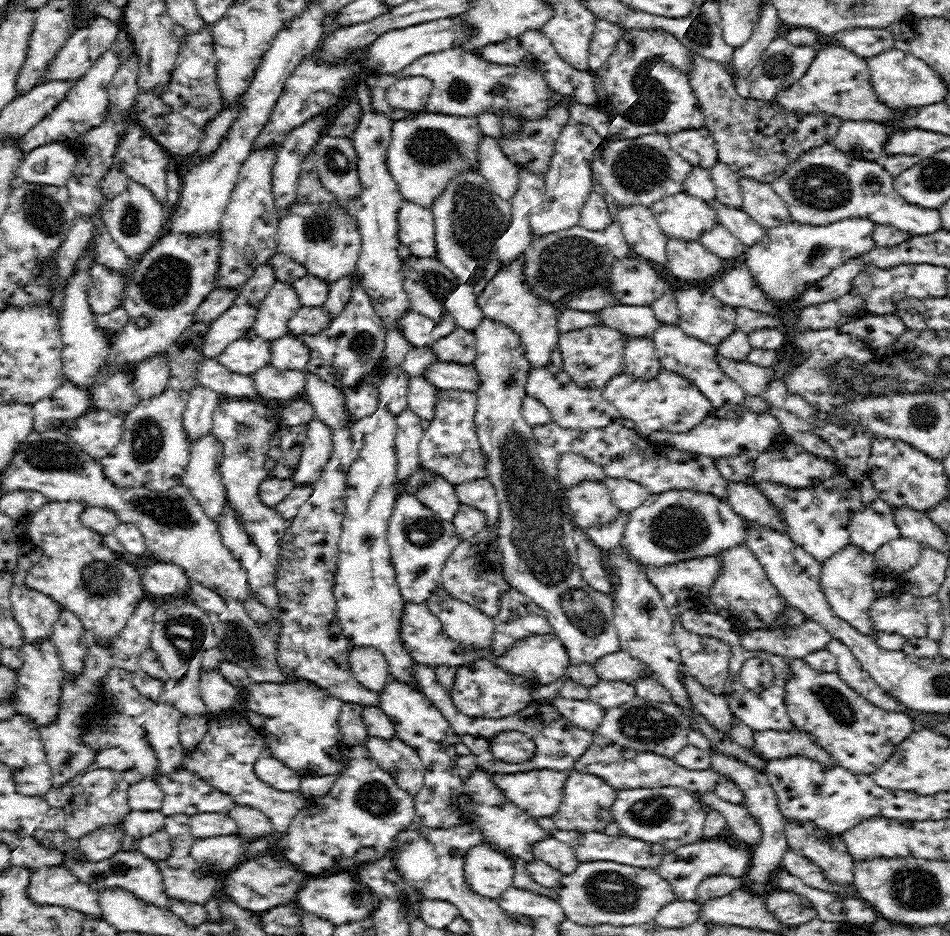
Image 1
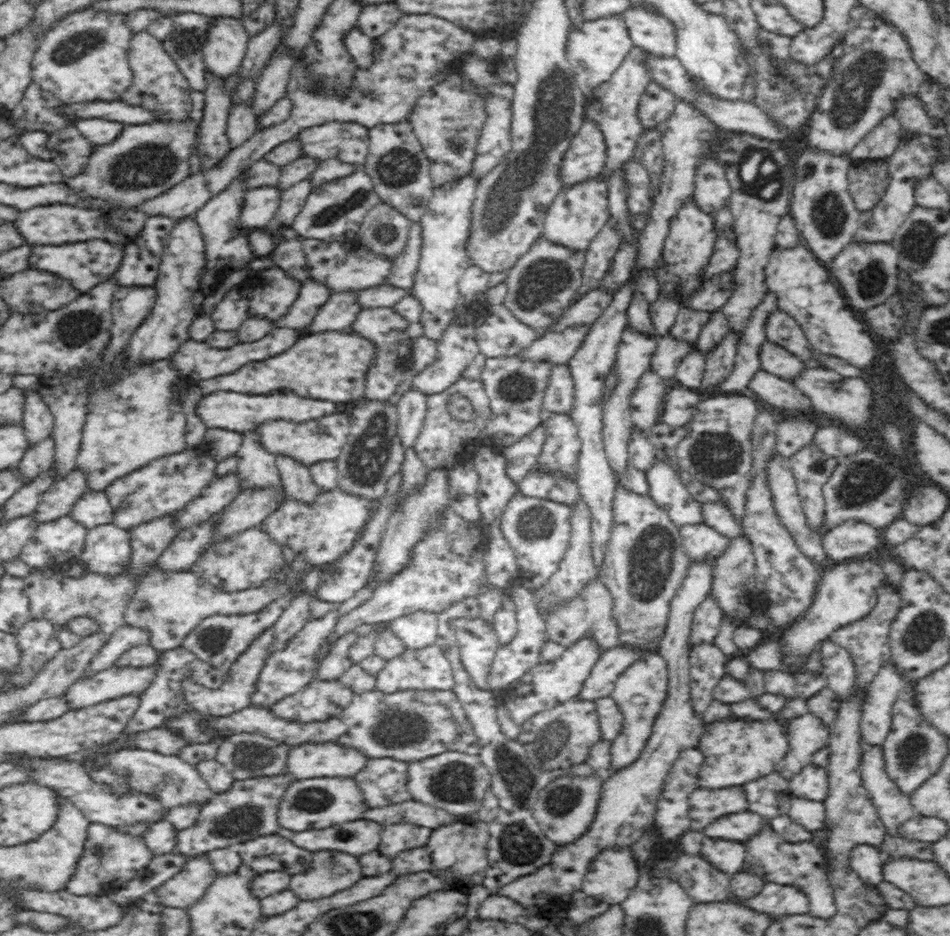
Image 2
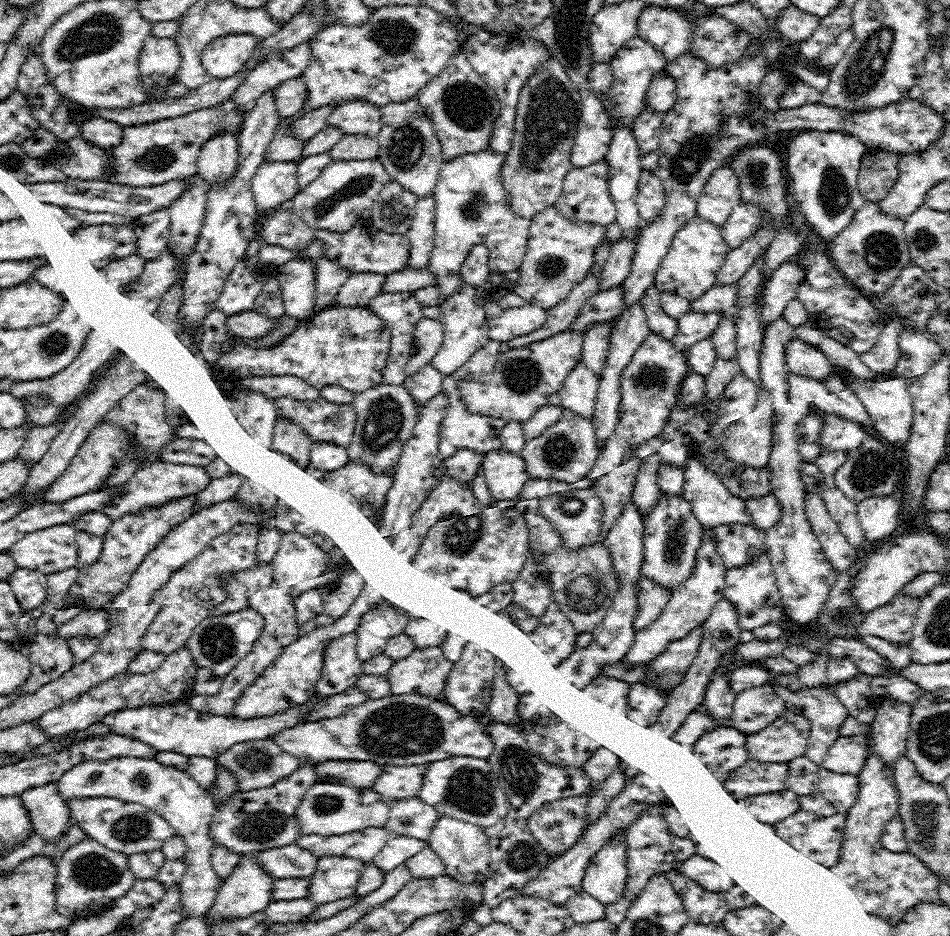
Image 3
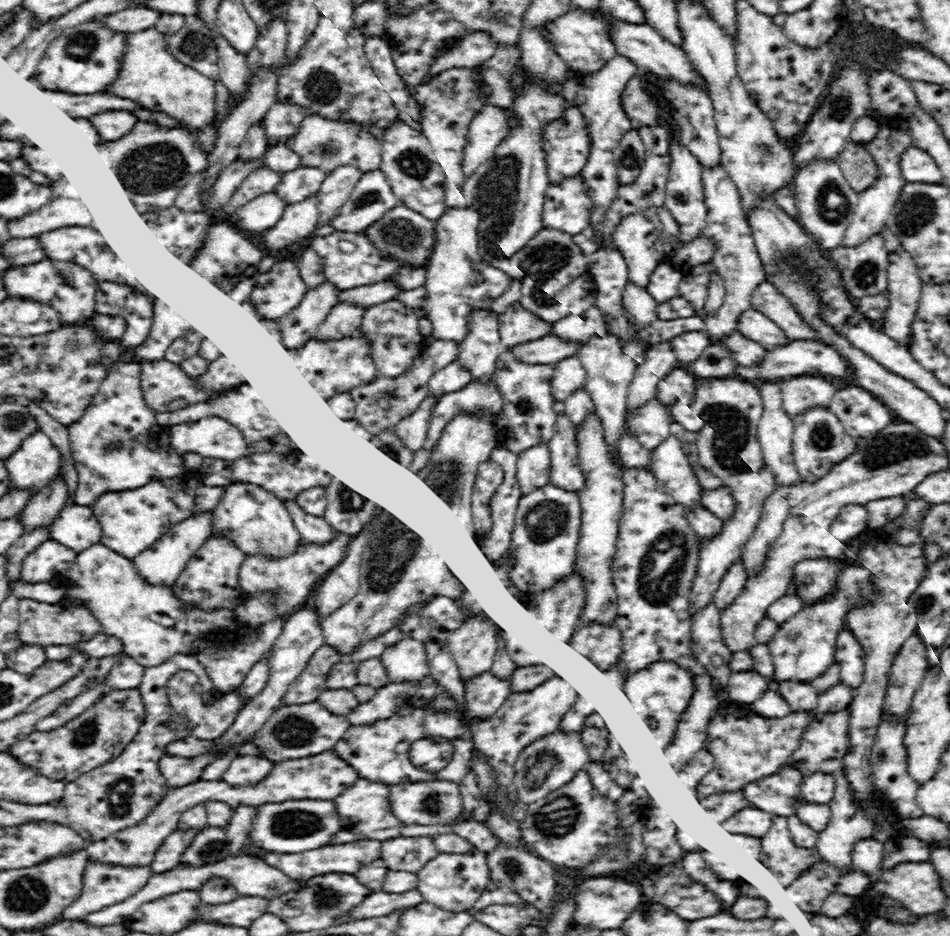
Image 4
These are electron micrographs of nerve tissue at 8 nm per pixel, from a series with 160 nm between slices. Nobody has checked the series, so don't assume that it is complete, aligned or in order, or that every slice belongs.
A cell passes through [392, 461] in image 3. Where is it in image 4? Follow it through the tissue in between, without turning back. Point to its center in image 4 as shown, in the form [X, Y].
[353, 498]

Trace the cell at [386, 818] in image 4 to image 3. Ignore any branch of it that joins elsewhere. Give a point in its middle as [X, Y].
[396, 783]

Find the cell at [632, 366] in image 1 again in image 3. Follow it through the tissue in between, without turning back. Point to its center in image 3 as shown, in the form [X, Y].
[359, 289]

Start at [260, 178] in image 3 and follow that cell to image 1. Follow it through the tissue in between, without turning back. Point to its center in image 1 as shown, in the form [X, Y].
[719, 241]

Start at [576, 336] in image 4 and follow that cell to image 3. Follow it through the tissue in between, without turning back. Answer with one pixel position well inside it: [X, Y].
[618, 266]

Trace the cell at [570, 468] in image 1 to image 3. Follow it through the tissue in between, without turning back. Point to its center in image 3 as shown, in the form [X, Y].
[427, 382]

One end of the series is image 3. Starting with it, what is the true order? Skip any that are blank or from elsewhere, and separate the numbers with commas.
3, 2, 4, 1

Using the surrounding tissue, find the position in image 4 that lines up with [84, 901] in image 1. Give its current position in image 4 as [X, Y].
[868, 896]

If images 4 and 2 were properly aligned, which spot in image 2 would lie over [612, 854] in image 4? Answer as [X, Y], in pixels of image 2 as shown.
[617, 833]

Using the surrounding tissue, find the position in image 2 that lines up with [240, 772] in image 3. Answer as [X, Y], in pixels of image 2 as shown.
[242, 761]

